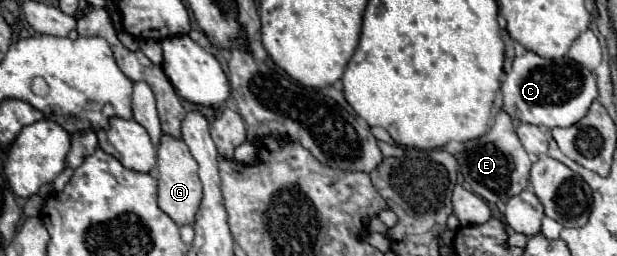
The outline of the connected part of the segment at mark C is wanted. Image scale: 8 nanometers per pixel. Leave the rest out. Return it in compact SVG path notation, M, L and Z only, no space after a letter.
M527 51L521 57L515 57L511 73L505 77L503 85L503 109L523 123L553 127L571 127L577 123L597 97L597 83L593 73L573 63L569 57L561 59L543 59L537 53Z

